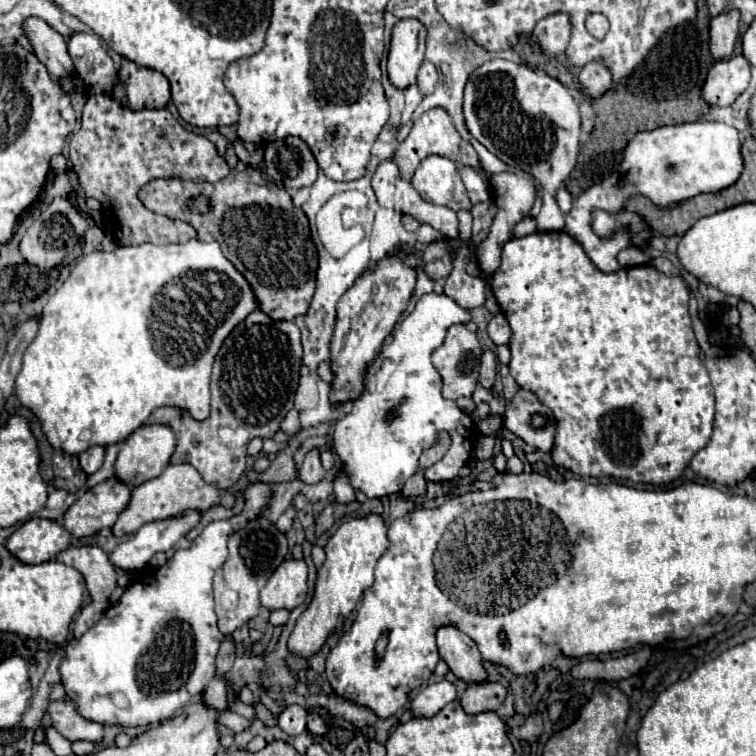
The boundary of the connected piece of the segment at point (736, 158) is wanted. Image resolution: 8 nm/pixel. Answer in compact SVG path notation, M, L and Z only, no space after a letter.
M694 121L638 133L624 149L620 177L616 181L610 179L608 183L594 185L592 189L584 191L574 201L572 211L566 215L564 231L584 247L584 253L592 259L596 269L604 273L618 271L620 265L616 261L616 255L620 249L630 247L630 235L618 233L612 239L600 239L590 227L590 211L618 211L624 207L624 201L630 199L634 193L650 197L660 207L672 207L700 193L722 191L736 183L744 169L740 143L740 133L734 127L718 121Z

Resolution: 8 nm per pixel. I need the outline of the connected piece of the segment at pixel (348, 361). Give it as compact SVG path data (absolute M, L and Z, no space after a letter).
M384 257L374 265L374 269L358 277L358 281L344 293L338 303L338 319L330 345L334 371L332 401L352 401L364 391L362 379L366 365L374 359L384 339L392 333L400 313L406 309L408 299L412 297L414 283L416 271L412 267L406 267L400 257Z

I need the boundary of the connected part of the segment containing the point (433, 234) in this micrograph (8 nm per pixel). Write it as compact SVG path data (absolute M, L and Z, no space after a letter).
M422 225L422 227L418 229L418 241L430 245L430 243L434 243L434 241L448 241L448 237L440 235L440 231L436 231L436 229L430 227L430 225Z

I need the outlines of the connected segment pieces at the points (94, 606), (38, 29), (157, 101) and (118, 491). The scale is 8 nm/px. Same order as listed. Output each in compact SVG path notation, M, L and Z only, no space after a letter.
M70 545L70 547L64 549L56 559L58 559L60 563L64 563L64 565L68 565L68 567L74 567L76 571L80 571L80 575L82 575L82 579L84 579L84 583L86 583L86 589L90 591L90 597L92 597L90 607L84 607L82 613L78 615L78 619L74 621L74 631L72 631L72 633L74 633L76 639L80 639L80 635L84 635L84 631L88 631L96 621L100 621L102 615L104 615L104 611L108 609L108 597L110 597L110 593L112 593L114 587L116 587L118 569L110 563L108 553L106 553L104 549L100 549L97 545L84 545L81 547Z
M38 17L24 21L26 35L34 47L36 57L48 67L48 73L60 81L60 75L76 75L74 63L66 49L66 39Z
M138 67L138 77L134 73L122 81L130 109L164 109L170 101L170 83L160 71Z
M110 477L88 489L62 517L62 525L74 537L92 535L104 527L112 527L116 517L130 503L130 489L116 477Z

